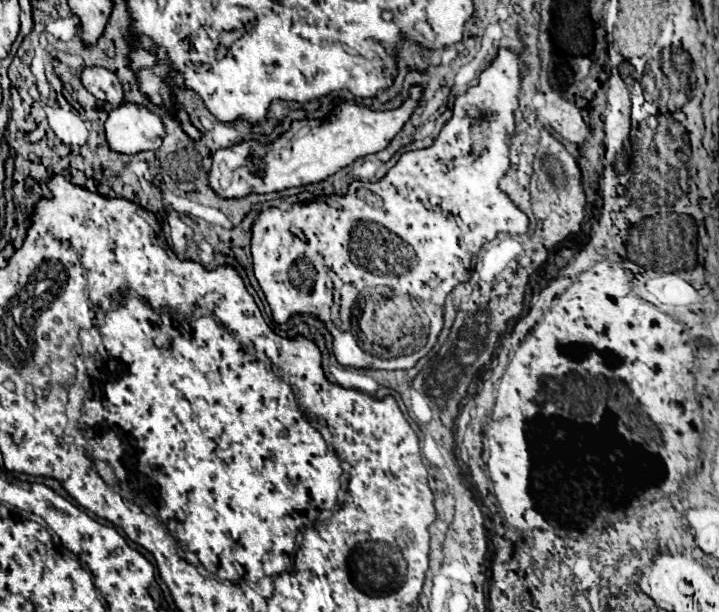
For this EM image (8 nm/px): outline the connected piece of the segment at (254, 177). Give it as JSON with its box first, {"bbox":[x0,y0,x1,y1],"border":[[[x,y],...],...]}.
{"bbox":[210,85,422,197],"border":[[[410,85],[406,101],[402,101],[398,109],[386,111],[372,111],[368,107],[342,101],[334,107],[330,117],[292,121],[290,129],[272,143],[246,139],[232,147],[220,149],[214,153],[210,187],[220,197],[244,197],[248,193],[270,193],[284,191],[288,187],[318,183],[334,175],[342,167],[350,165],[358,157],[386,149],[392,137],[404,127],[404,123],[420,105],[422,91],[422,85]]]}

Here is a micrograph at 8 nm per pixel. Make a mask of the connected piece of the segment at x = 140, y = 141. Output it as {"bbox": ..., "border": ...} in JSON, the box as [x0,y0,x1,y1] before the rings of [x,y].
{"bbox":[104,101,166,155],"border":[[[132,101],[112,109],[104,129],[110,147],[128,155],[144,149],[154,151],[166,137],[166,127],[160,115],[152,113],[146,105]]]}

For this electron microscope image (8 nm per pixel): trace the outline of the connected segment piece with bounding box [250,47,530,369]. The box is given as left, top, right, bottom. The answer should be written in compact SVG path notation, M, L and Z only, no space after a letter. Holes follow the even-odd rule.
M500 47L498 55L480 73L480 83L476 87L468 87L466 93L456 97L452 119L446 121L440 135L430 147L404 153L380 181L352 181L348 185L348 193L344 195L328 195L318 201L296 203L288 211L282 211L278 207L260 211L252 225L252 263L254 275L272 309L274 321L284 323L294 313L310 313L322 319L328 331L334 335L336 359L348 367L410 369L420 357L430 351L442 329L444 301L456 285L470 279L472 257L480 251L480 247L486 241L492 241L500 231L508 231L514 235L522 235L528 231L528 217L520 209L516 209L512 199L498 185L508 171L510 139L516 133L514 111L518 109L518 93L522 87L524 69L526 63L520 59L518 51ZM482 101L488 101L490 109L480 109ZM482 207L488 207L488 215L482 215ZM448 211L458 215L462 223L470 227L470 231L458 229L458 223L448 217ZM352 255L358 255L358 265L354 263ZM368 285L388 285L420 303L430 319L428 343L422 349L410 355L380 359L364 353L358 347L350 331L350 311L362 287Z

